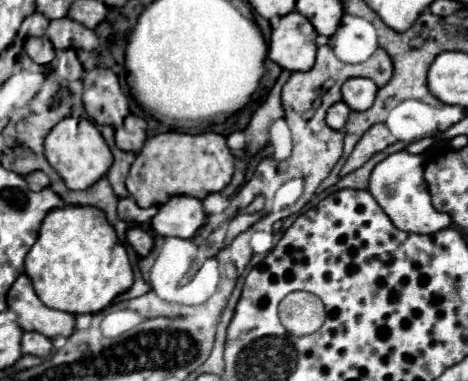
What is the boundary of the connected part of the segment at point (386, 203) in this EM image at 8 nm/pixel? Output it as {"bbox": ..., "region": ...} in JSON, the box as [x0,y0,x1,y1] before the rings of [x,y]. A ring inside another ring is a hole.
{"bbox":[368,151,452,233],"region":[[[408,151],[394,153],[386,157],[382,163],[378,163],[370,175],[370,187],[368,191],[378,201],[378,205],[384,209],[384,213],[390,217],[390,221],[410,233],[436,233],[440,229],[446,229],[452,225],[452,219],[448,213],[436,211],[432,207],[432,199],[428,193],[428,185],[424,183],[424,155],[410,155]]]}

